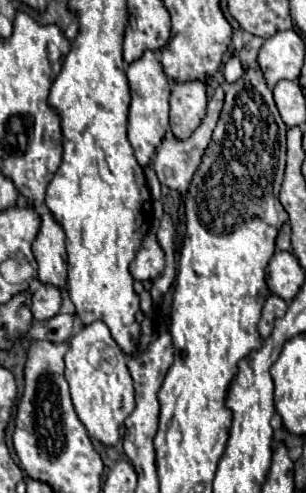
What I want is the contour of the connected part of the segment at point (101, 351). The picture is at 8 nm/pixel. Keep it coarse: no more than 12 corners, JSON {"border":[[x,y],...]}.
{"border":[[103,321],[69,339],[65,379],[87,433],[119,441],[133,411],[125,353]]}

